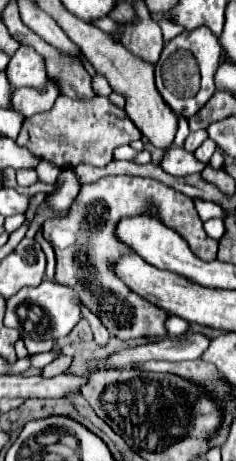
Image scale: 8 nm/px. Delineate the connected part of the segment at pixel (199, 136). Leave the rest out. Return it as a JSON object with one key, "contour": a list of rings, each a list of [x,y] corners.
{"contour":[[[198,130],[198,132],[190,132],[190,136],[186,138],[186,142],[184,142],[184,150],[188,150],[188,152],[194,152],[204,140],[208,138],[208,134],[206,134],[206,130]]]}

